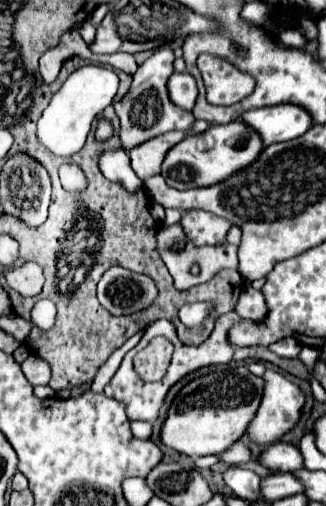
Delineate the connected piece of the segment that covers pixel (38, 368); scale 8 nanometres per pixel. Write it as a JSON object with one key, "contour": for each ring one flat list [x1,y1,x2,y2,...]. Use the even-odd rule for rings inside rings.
{"contour":[[30,355,24,363,22,363,22,373,28,379,30,385,48,385,50,381,50,365,40,359,38,355]]}

